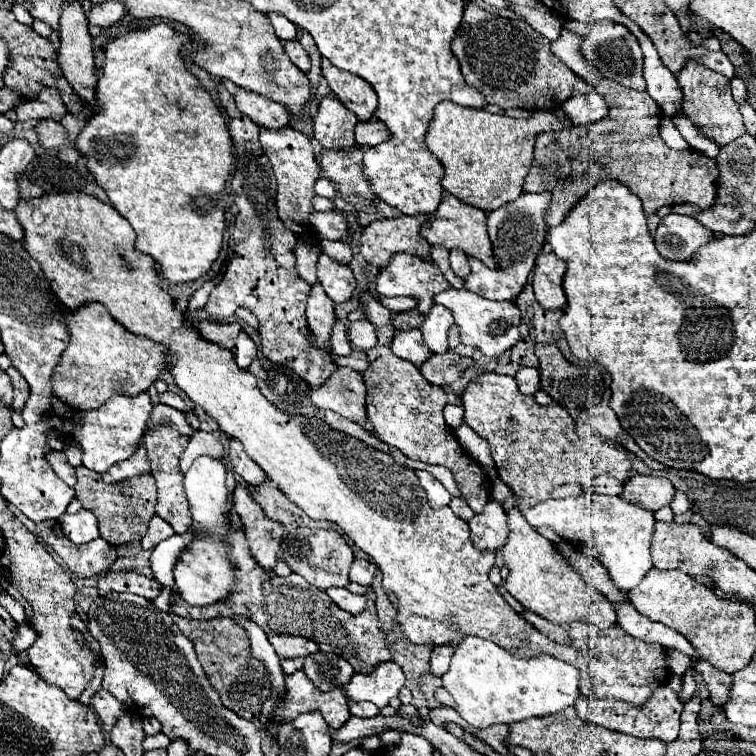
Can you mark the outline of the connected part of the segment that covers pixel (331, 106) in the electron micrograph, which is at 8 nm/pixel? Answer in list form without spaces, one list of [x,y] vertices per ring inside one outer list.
[[[325,97],[319,103],[319,111],[313,117],[313,137],[323,145],[323,149],[343,149],[349,151],[359,147],[355,143],[357,117],[335,97]]]

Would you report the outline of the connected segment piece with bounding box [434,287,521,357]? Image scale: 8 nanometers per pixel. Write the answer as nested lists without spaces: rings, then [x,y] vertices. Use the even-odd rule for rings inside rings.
[[[449,287],[447,291],[435,295],[434,302],[445,305],[453,311],[455,323],[461,329],[461,341],[465,345],[477,347],[487,357],[501,355],[501,353],[509,351],[519,341],[521,313],[513,301],[487,301],[487,299],[483,299],[471,291]]]

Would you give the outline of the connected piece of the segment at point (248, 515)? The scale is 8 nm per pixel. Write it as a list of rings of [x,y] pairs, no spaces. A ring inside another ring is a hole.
[[[239,483],[233,491],[233,509],[243,521],[251,555],[261,567],[273,569],[277,563],[277,549],[283,535],[283,525],[279,521],[269,519],[263,507],[253,499],[249,489]]]

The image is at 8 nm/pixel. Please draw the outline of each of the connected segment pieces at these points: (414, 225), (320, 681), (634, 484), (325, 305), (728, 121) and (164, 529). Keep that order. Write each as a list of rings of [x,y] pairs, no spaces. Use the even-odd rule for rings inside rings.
[[[421,213],[421,215],[413,215],[413,217],[407,217],[407,215],[399,215],[399,217],[393,217],[393,219],[379,219],[379,221],[373,221],[369,223],[363,233],[361,233],[361,239],[359,239],[359,249],[361,249],[361,255],[365,257],[365,261],[377,265],[377,267],[387,267],[389,265],[389,259],[395,255],[395,253],[409,253],[409,255],[415,255],[415,257],[421,257],[425,261],[431,259],[431,245],[421,237],[421,227],[429,223],[429,215],[427,213]]]
[[[321,651],[305,657],[301,669],[311,679],[311,683],[317,685],[319,691],[331,691],[343,687],[353,677],[353,667],[349,667],[347,661],[343,661],[341,657],[337,659],[337,655],[333,653],[327,655]]]
[[[633,475],[625,481],[621,497],[633,505],[639,505],[647,511],[657,511],[673,501],[675,489],[665,477],[647,477]]]
[[[313,283],[309,299],[307,299],[307,321],[313,333],[311,343],[319,349],[329,349],[331,327],[335,325],[333,301],[325,295],[321,283]]]
[[[689,61],[677,75],[677,81],[679,87],[683,89],[683,113],[693,121],[693,125],[701,131],[701,135],[713,139],[717,145],[723,147],[745,133],[743,115],[739,111],[739,105],[735,105],[731,97],[731,87],[727,77],[717,75],[715,71],[703,67],[697,61]]]
[[[155,515],[151,519],[151,523],[149,523],[147,535],[141,539],[141,545],[143,545],[143,549],[153,549],[159,541],[163,541],[163,539],[167,539],[171,535],[175,535],[173,527],[165,519],[161,519],[159,515]]]

